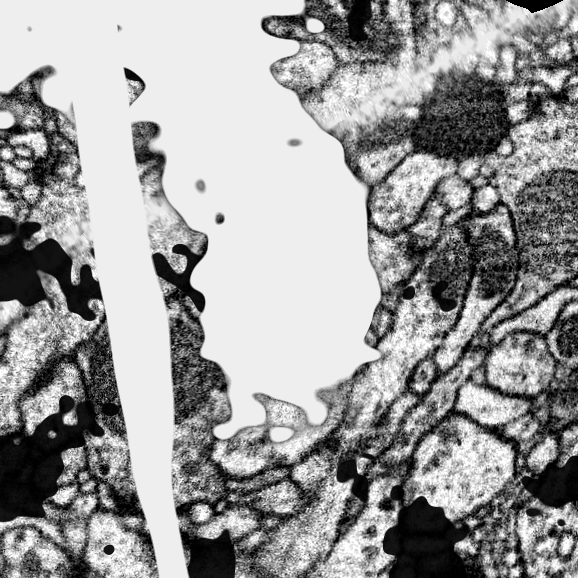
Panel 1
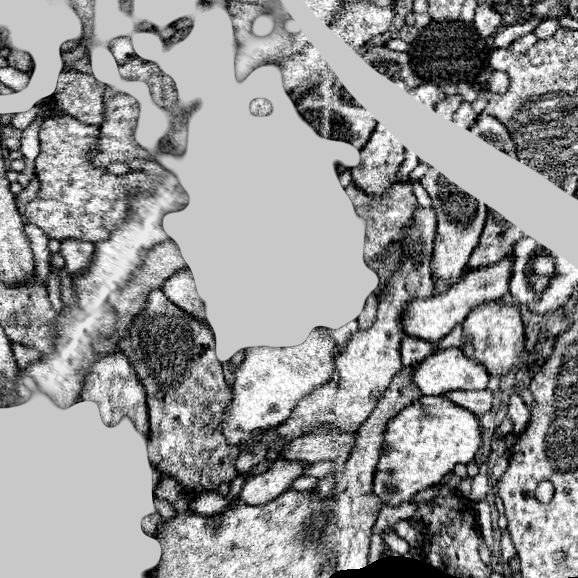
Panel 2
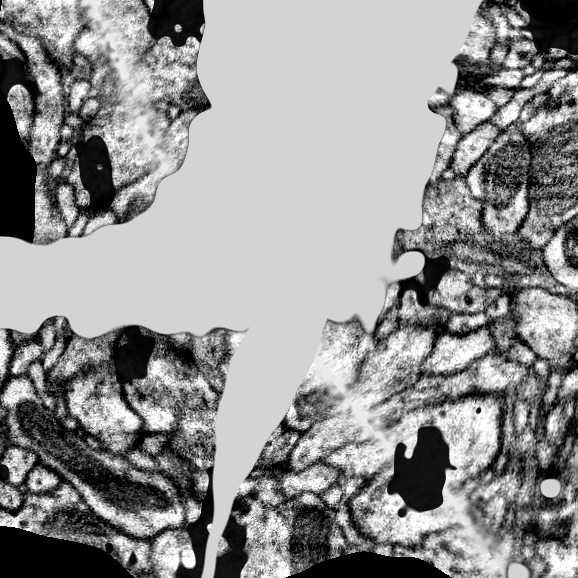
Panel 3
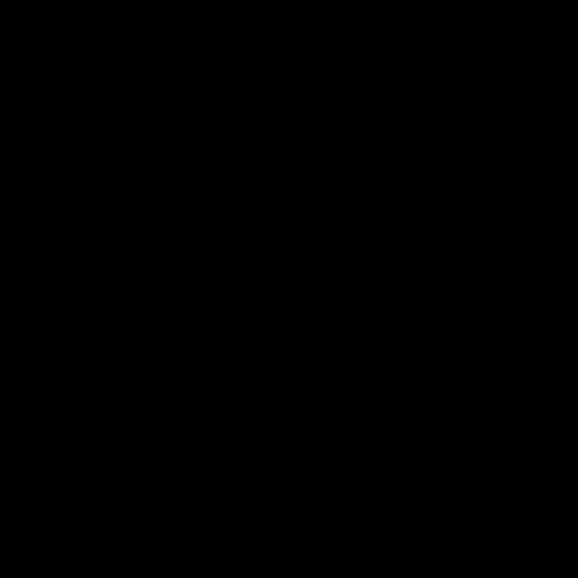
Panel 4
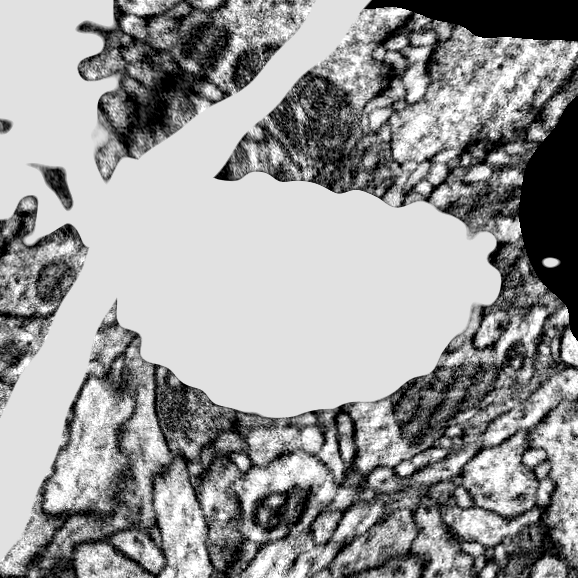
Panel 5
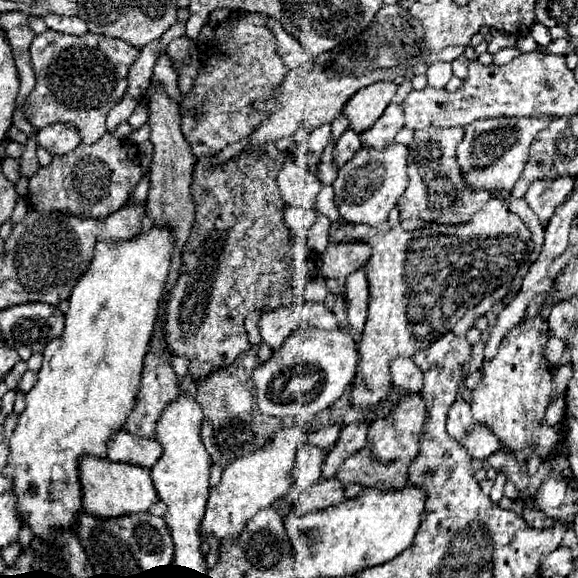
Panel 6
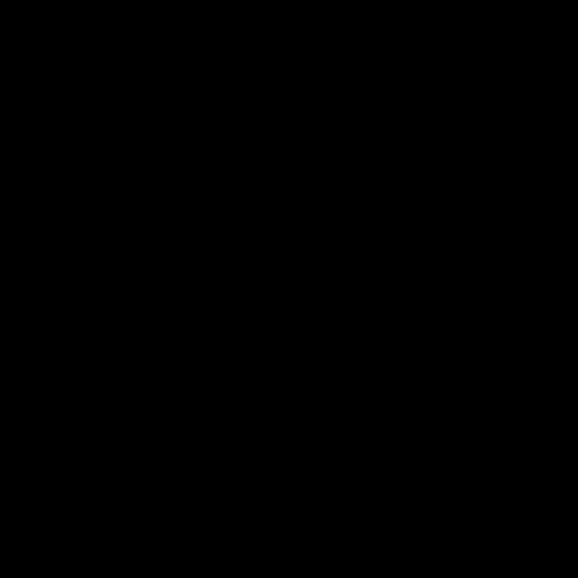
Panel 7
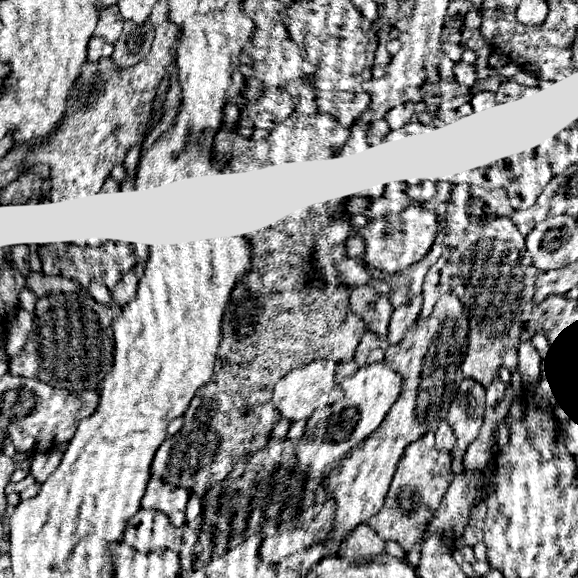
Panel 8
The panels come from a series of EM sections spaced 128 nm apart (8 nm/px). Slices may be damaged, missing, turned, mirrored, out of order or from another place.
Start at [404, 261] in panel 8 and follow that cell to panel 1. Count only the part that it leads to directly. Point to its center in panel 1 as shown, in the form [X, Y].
[394, 204]

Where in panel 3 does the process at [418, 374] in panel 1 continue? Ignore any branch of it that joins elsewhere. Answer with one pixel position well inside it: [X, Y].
[459, 324]

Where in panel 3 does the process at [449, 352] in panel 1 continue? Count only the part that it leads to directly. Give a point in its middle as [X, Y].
[501, 184]

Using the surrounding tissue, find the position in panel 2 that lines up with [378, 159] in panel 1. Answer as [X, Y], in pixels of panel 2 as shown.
[352, 114]

